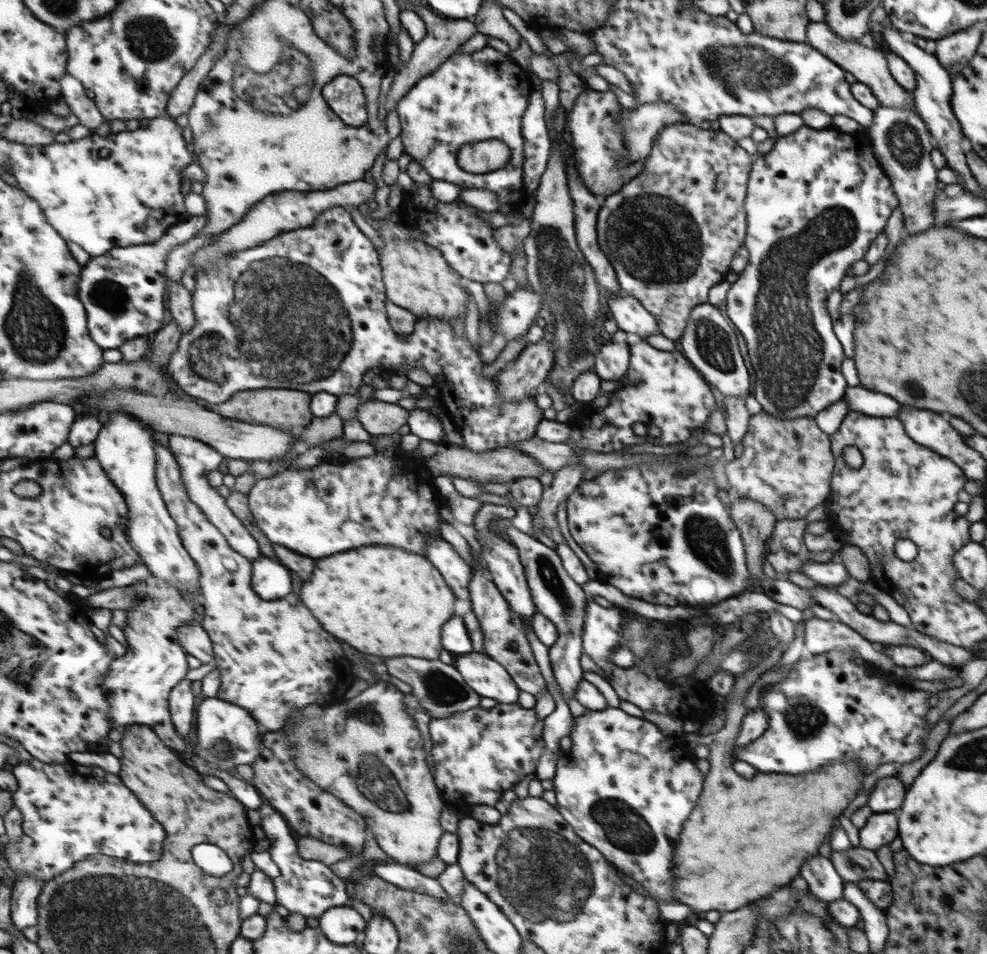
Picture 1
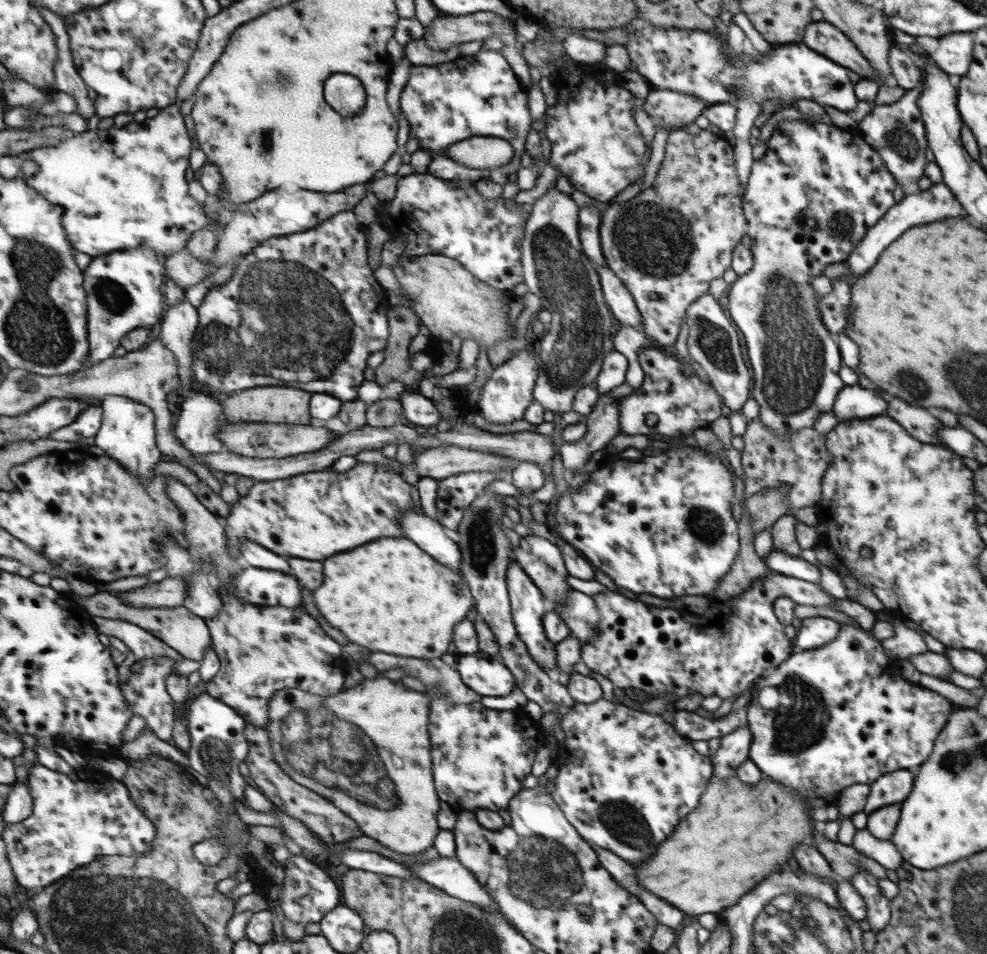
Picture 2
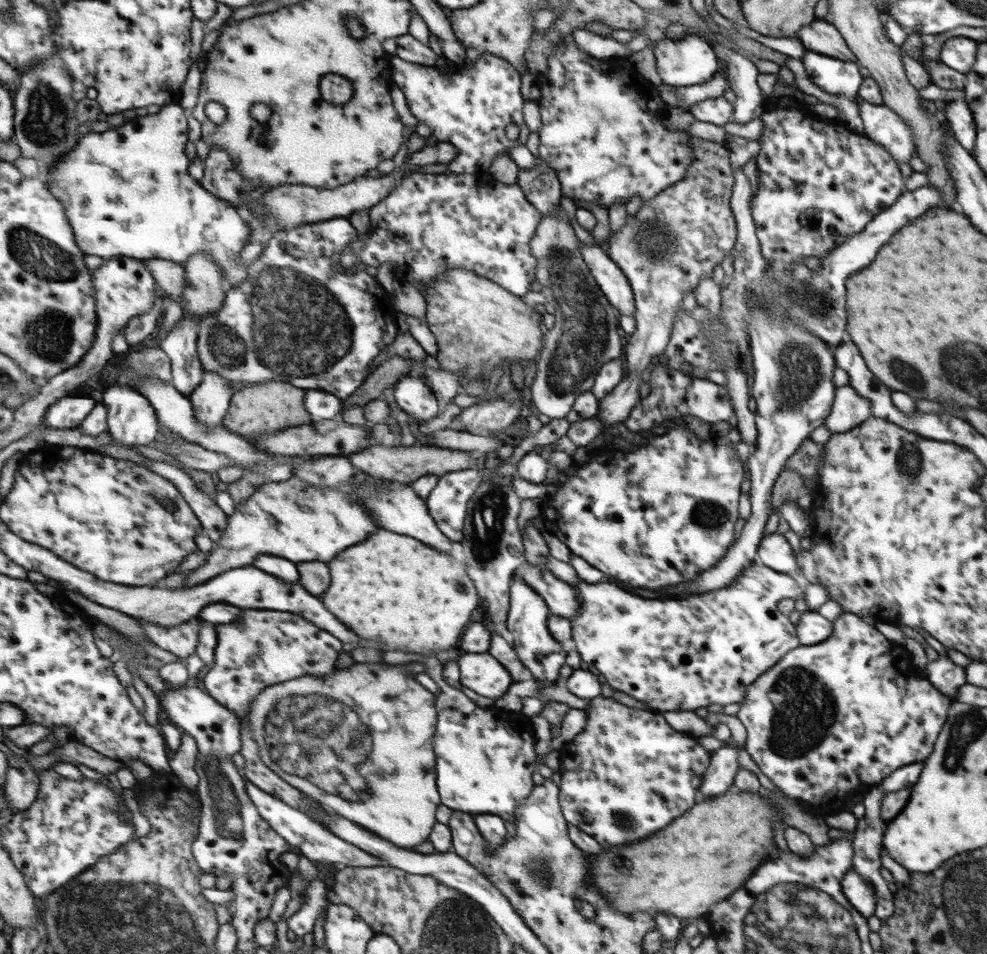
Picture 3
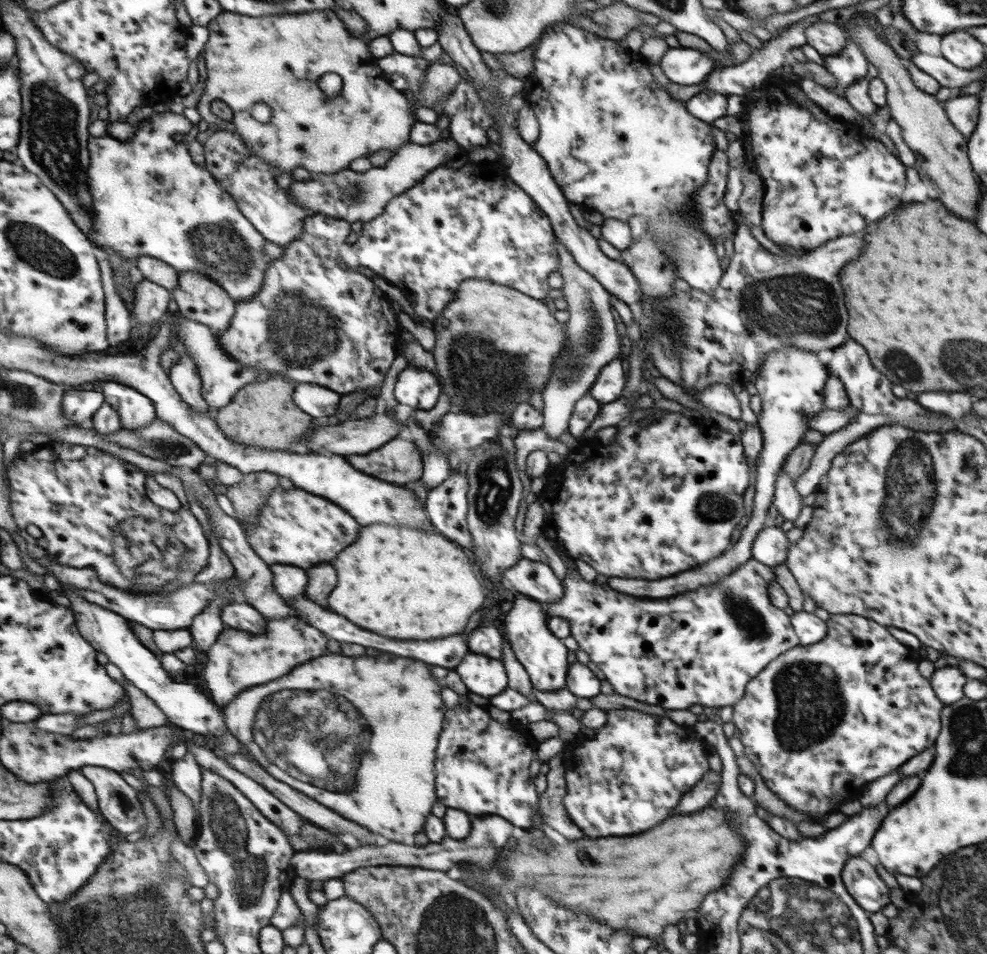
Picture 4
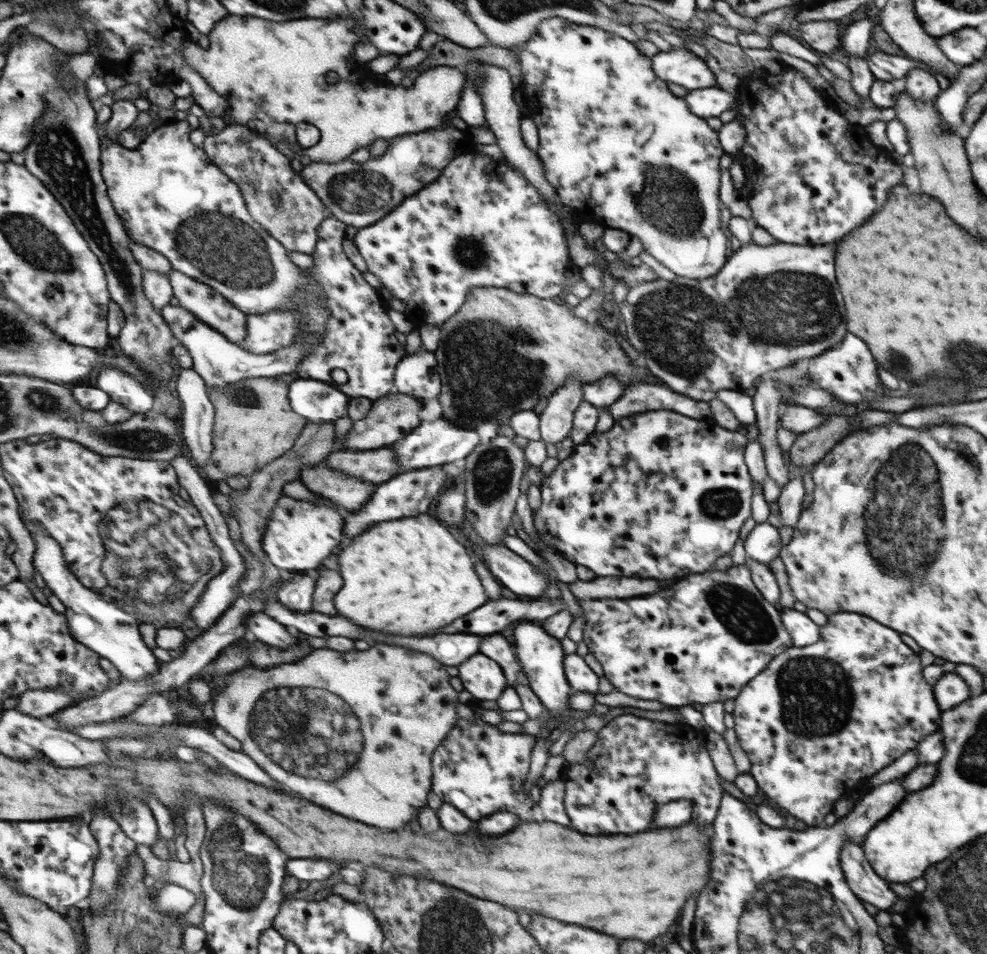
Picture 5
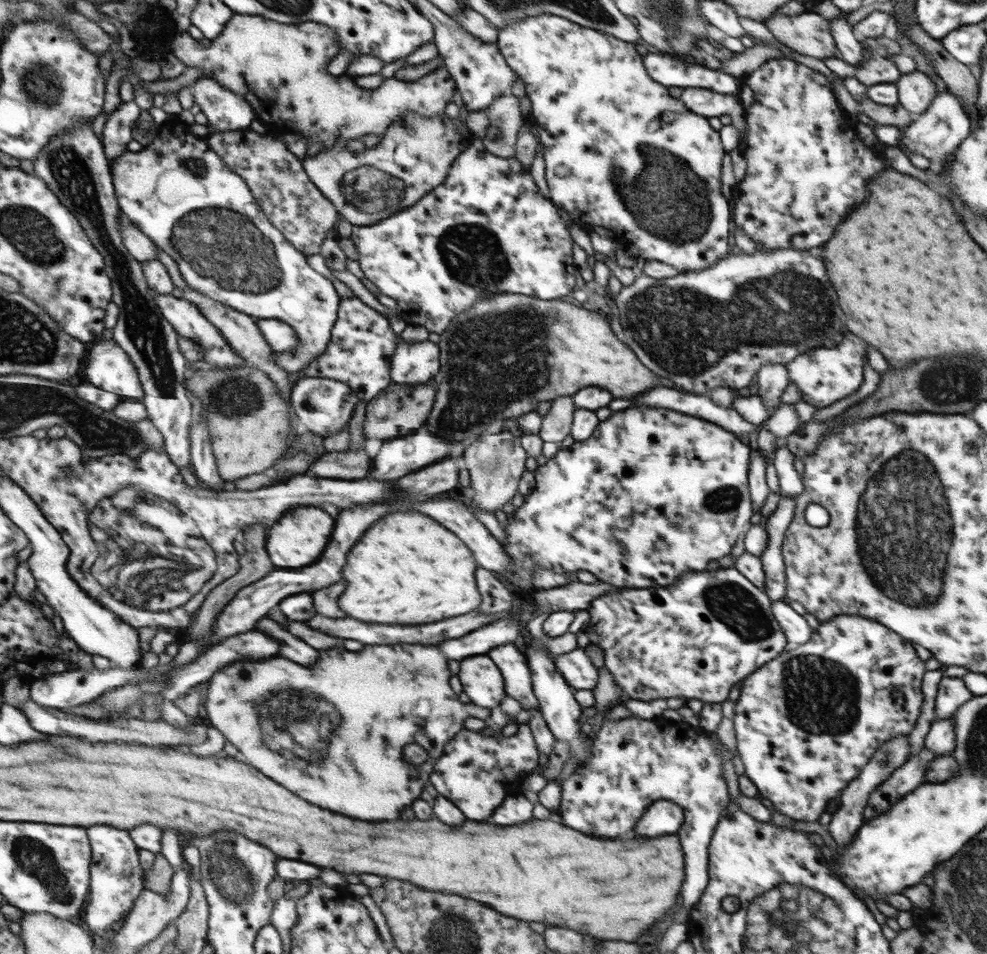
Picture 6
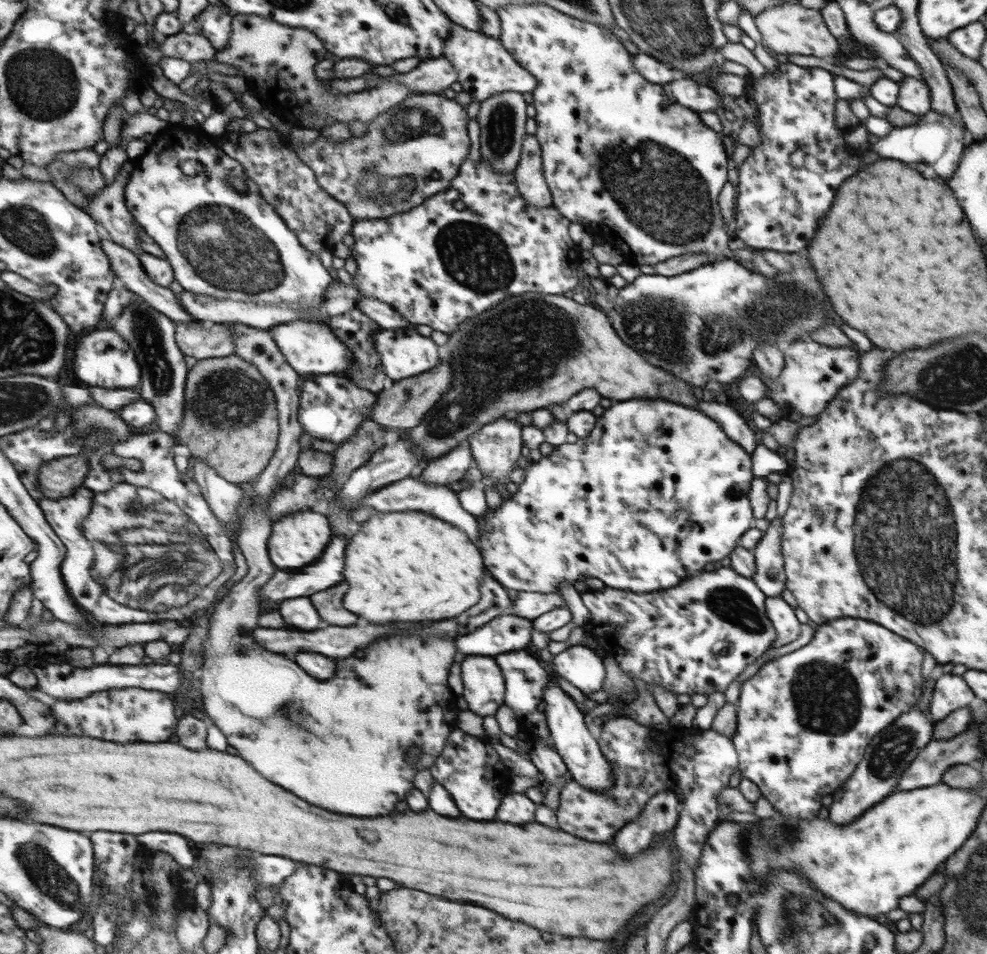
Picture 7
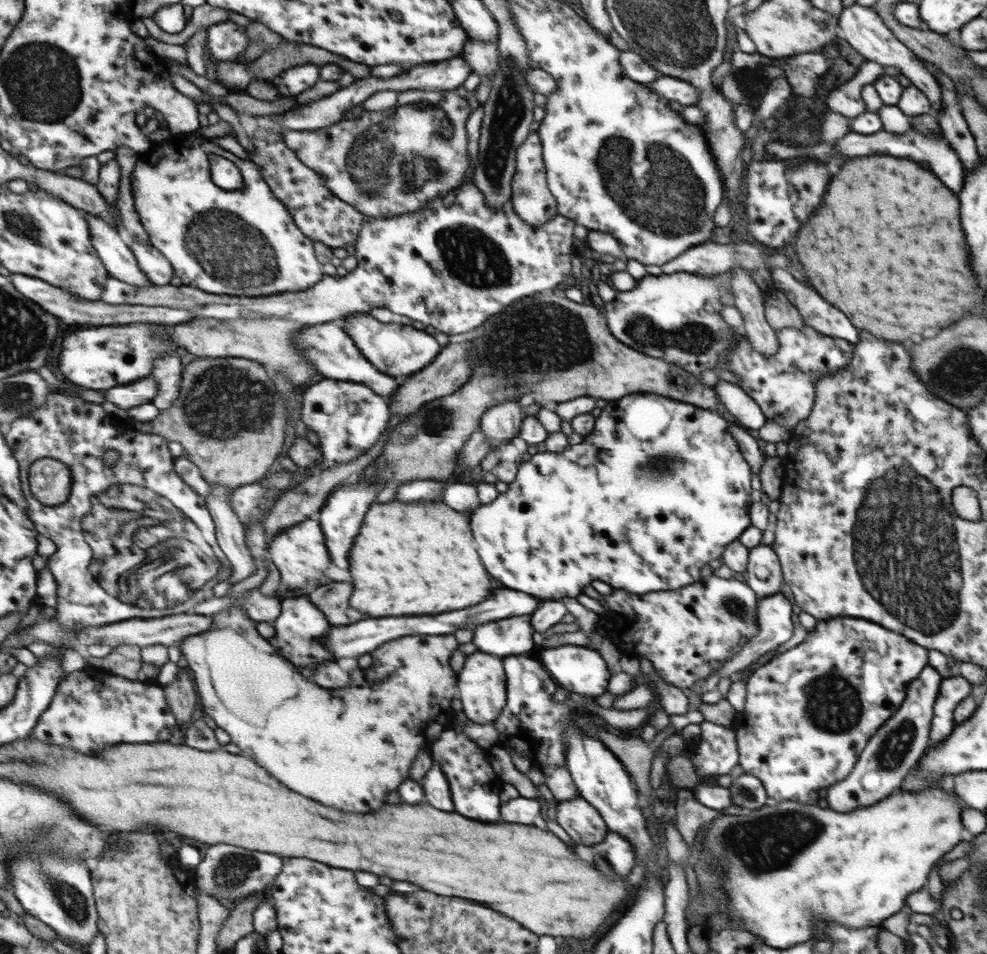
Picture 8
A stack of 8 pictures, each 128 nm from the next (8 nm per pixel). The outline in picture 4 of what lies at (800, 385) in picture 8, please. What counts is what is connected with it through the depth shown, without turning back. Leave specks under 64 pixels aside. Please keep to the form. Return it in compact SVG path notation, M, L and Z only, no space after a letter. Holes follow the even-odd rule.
M847 340L844 344L841 344L841 347L833 348L832 351L833 357L825 365L825 368L829 370L829 377L835 377L841 382L850 406L858 413L890 416L894 418L894 422L898 422L899 425L905 428L907 428L908 423L920 424L923 416L929 414L929 410L921 408L919 404L915 404L911 400L893 398L893 394L889 390L889 386L891 386L889 380L883 378L877 370L873 370L875 366L867 360L865 350L857 342Z

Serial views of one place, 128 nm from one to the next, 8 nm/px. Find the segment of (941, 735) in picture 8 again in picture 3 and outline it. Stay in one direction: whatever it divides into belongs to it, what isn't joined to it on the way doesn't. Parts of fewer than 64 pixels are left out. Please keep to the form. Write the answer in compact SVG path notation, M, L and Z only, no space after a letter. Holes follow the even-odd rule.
M938 654L937 658L927 661L924 671L933 688L940 690L951 700L955 700L954 696L957 688L966 683L964 668L955 665L947 656Z

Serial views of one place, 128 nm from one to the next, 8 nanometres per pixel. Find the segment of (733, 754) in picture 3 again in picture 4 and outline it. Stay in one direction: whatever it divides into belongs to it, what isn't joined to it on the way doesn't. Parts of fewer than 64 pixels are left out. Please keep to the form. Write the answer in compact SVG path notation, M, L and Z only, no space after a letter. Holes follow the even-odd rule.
M709 769L709 772L703 776L703 779L695 787L685 792L680 802L676 804L675 812L672 812L672 815L685 816L685 814L693 814L711 805L720 784L720 773Z

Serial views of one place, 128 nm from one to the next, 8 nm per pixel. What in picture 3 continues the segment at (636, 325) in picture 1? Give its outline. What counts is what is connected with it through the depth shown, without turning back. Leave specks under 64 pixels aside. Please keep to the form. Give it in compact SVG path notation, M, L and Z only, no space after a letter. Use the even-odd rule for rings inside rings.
M580 244L581 256L587 262L608 303L625 316L634 314L634 298L622 270L597 245Z

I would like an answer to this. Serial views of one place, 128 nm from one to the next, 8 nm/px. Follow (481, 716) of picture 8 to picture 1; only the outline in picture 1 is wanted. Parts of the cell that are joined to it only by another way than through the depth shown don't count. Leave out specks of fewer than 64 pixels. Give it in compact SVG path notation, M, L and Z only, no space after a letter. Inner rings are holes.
M469 652L455 660L455 668L462 679L483 698L499 704L517 703L519 689L504 665L484 652Z

